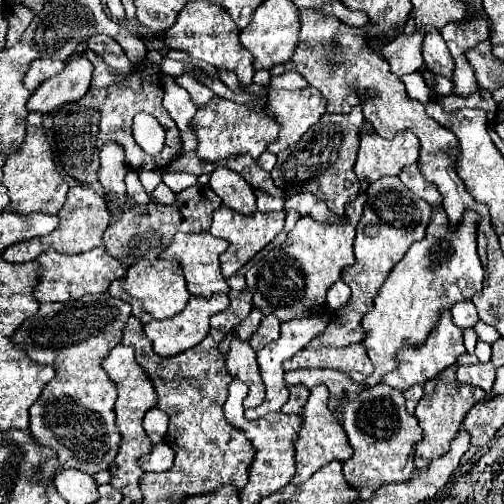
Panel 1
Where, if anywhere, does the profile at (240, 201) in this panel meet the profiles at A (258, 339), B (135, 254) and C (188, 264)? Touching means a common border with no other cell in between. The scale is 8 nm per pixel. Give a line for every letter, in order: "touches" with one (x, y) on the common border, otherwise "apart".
A: apart
B: touches (215, 193)
C: apart

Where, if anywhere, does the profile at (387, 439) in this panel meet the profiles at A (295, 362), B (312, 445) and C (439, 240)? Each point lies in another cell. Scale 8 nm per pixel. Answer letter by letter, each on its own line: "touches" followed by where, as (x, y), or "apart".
A: touches (317, 369)
B: touches (338, 417)
C: touches (371, 385)

